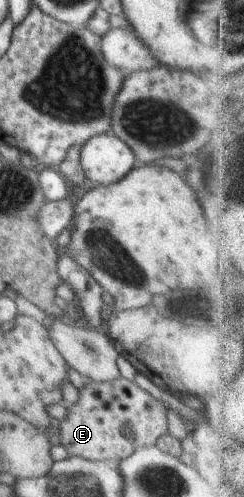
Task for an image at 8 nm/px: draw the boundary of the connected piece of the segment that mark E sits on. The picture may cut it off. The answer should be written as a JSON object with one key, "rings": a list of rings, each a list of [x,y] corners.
{"rings":[[[123,377],[110,382],[89,381],[79,392],[78,402],[68,405],[68,416],[61,421],[61,445],[70,456],[81,456],[88,460],[111,459],[121,462],[138,451],[140,447],[156,445],[158,440],[168,433],[167,406],[140,388],[135,381],[129,381]]]}

